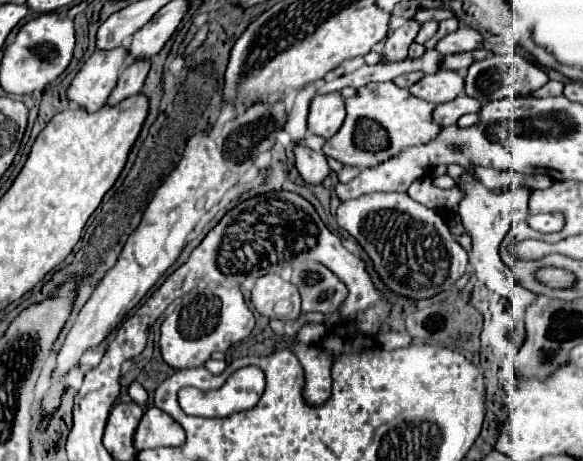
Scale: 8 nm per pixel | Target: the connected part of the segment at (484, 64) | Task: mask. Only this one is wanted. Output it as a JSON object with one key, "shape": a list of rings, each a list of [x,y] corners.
{"shape":[[[517,52],[493,54],[481,62],[475,62],[473,66],[469,66],[469,72],[465,76],[465,92],[467,92],[467,96],[477,98],[481,104],[485,104],[489,100],[501,100],[507,96],[529,96],[533,90],[545,86],[547,80],[549,78],[543,68],[529,62],[527,58],[523,58]]]}

